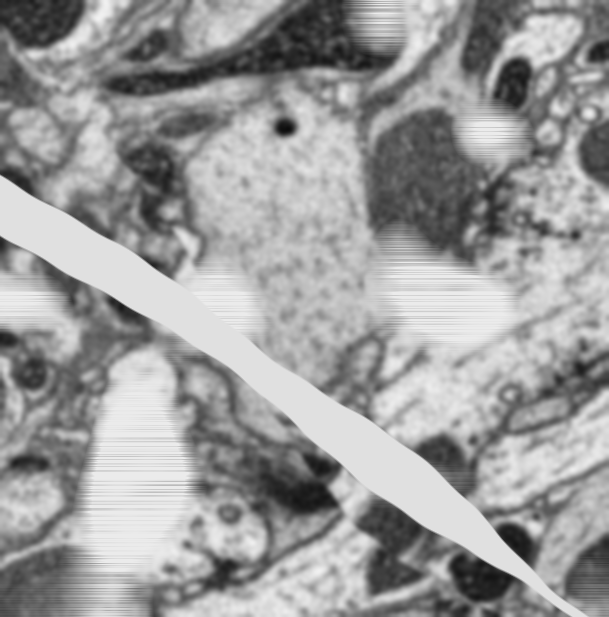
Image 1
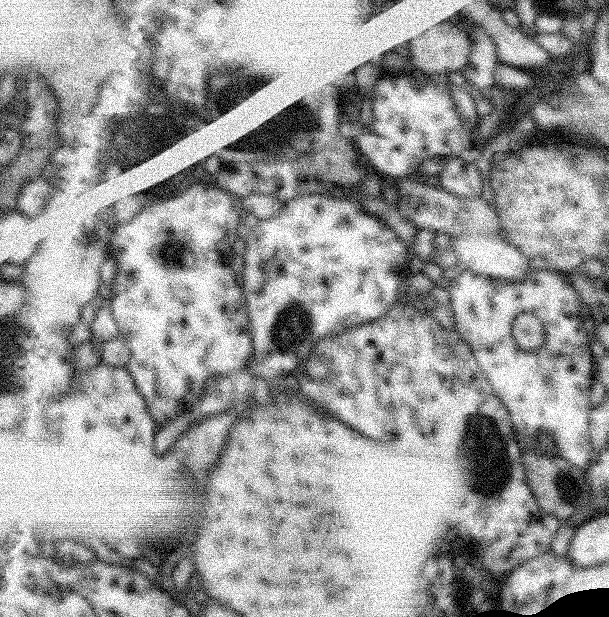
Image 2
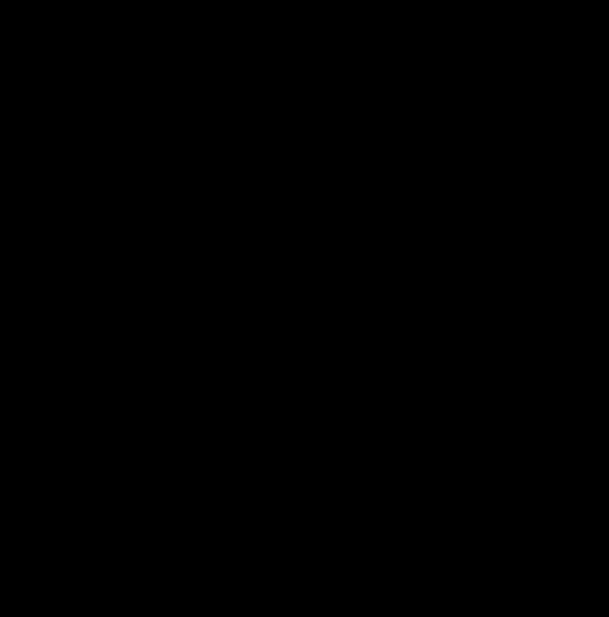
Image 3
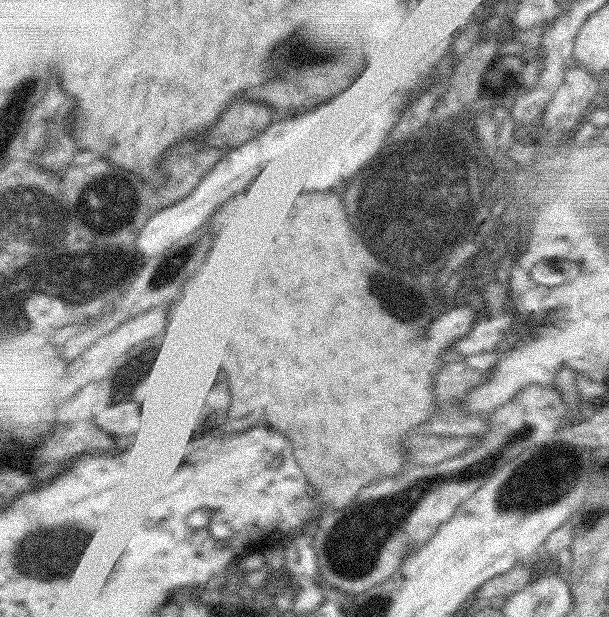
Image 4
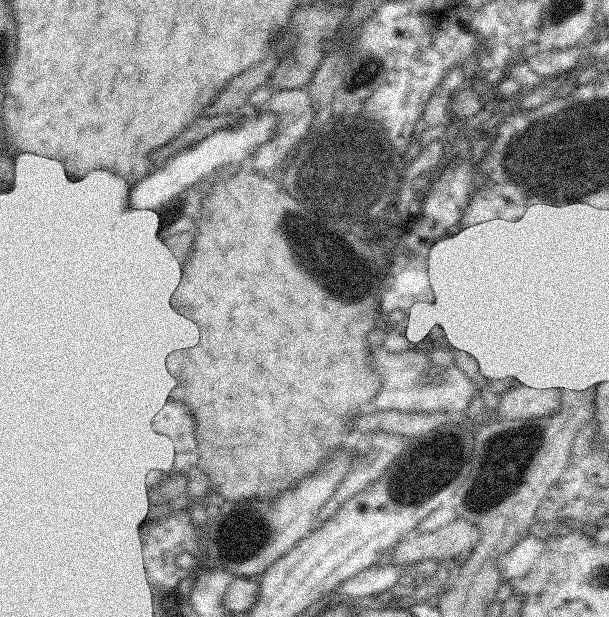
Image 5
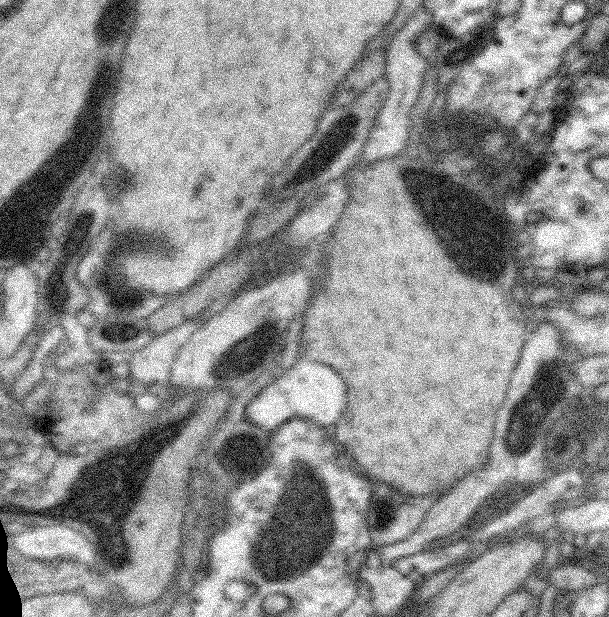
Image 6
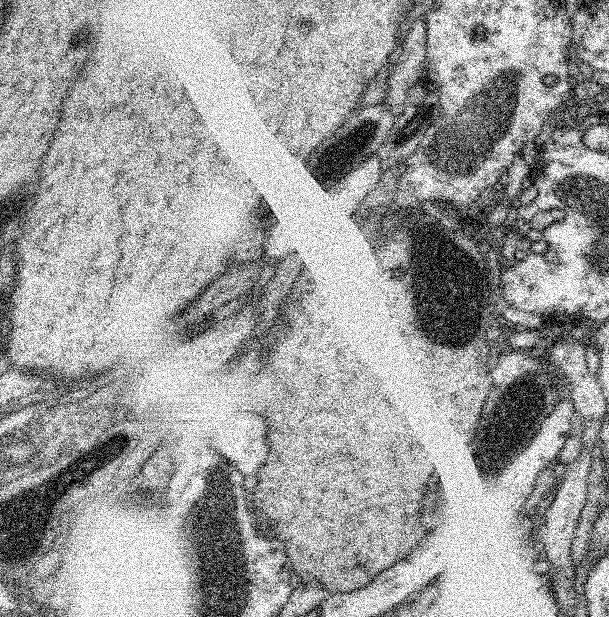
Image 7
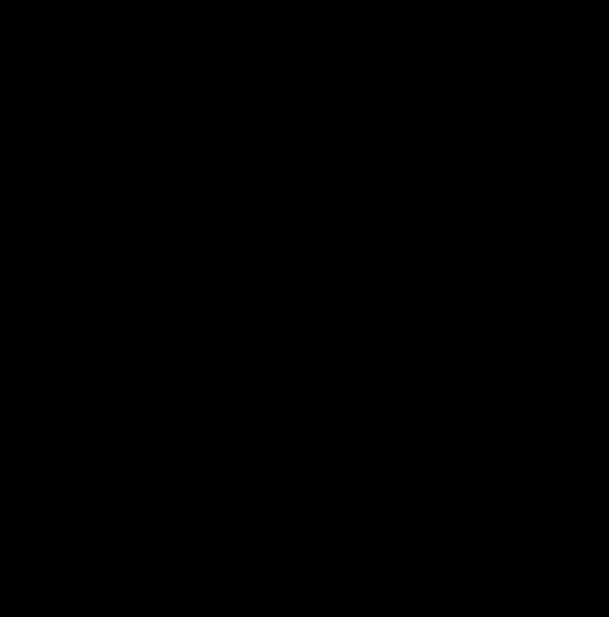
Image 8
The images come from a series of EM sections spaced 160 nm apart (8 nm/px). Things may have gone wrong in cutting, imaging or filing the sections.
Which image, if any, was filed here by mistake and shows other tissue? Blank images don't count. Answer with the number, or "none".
2

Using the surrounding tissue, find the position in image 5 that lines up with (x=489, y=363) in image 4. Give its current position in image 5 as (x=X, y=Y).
(x=389, y=343)

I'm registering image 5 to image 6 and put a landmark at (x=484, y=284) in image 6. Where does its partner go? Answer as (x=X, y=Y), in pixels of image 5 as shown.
(x=352, y=325)

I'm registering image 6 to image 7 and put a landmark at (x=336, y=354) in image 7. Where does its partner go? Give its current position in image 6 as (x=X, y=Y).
(x=411, y=288)

